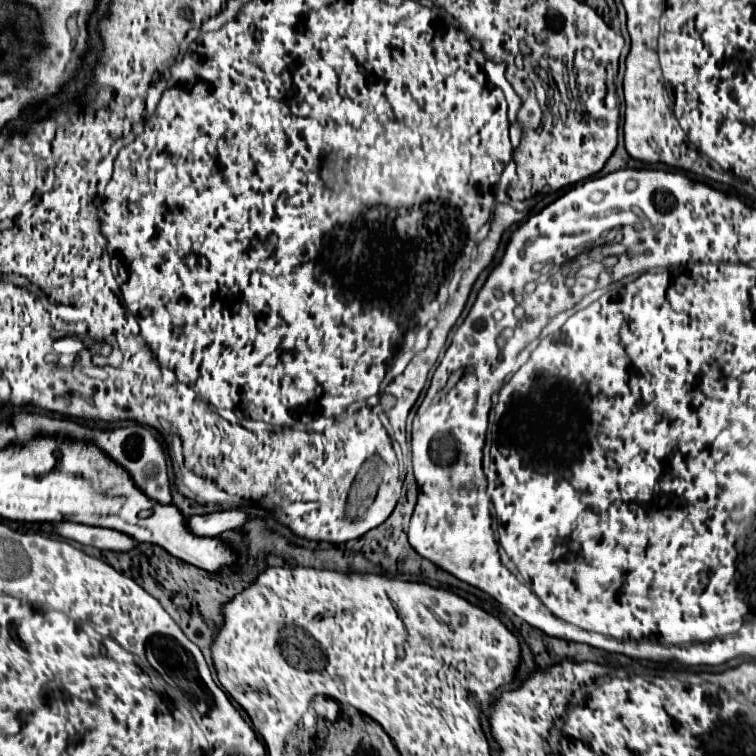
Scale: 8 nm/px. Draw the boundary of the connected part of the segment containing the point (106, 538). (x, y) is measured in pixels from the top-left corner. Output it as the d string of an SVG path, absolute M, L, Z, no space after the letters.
M61 522L53 526L53 532L65 540L75 540L83 546L95 546L99 550L115 550L115 552L129 552L135 548L135 540L127 534L107 528L89 528L83 524Z

